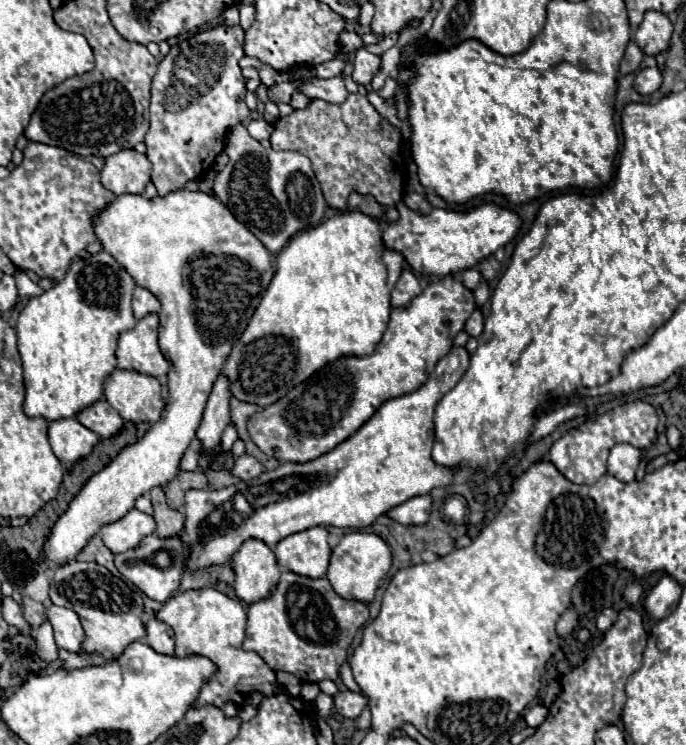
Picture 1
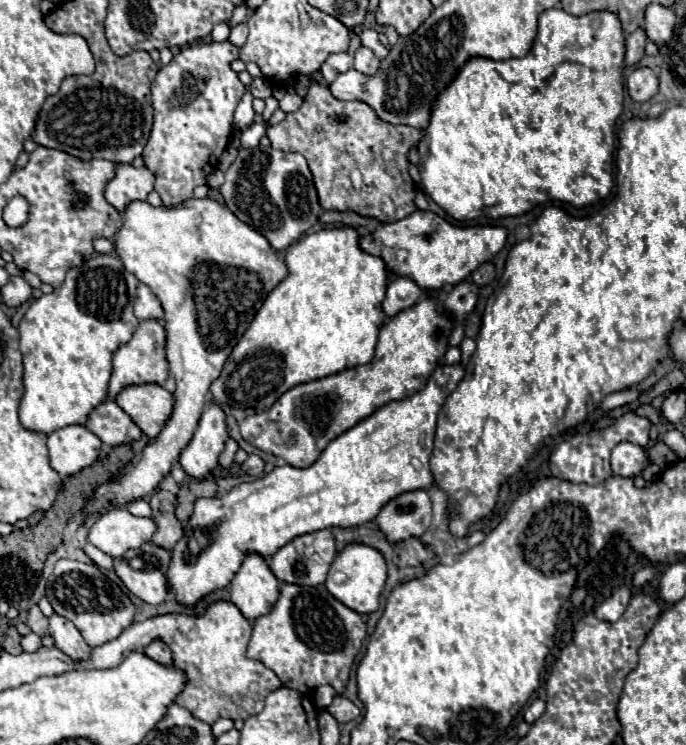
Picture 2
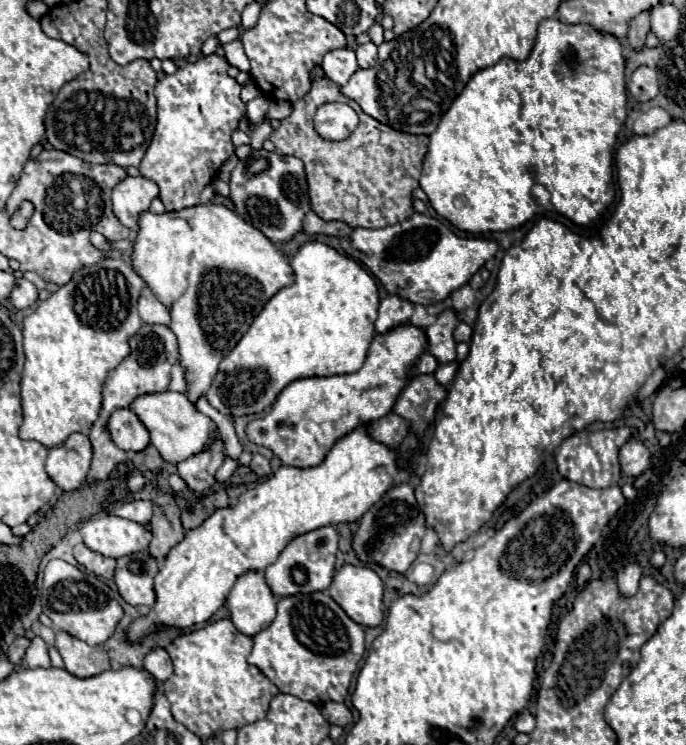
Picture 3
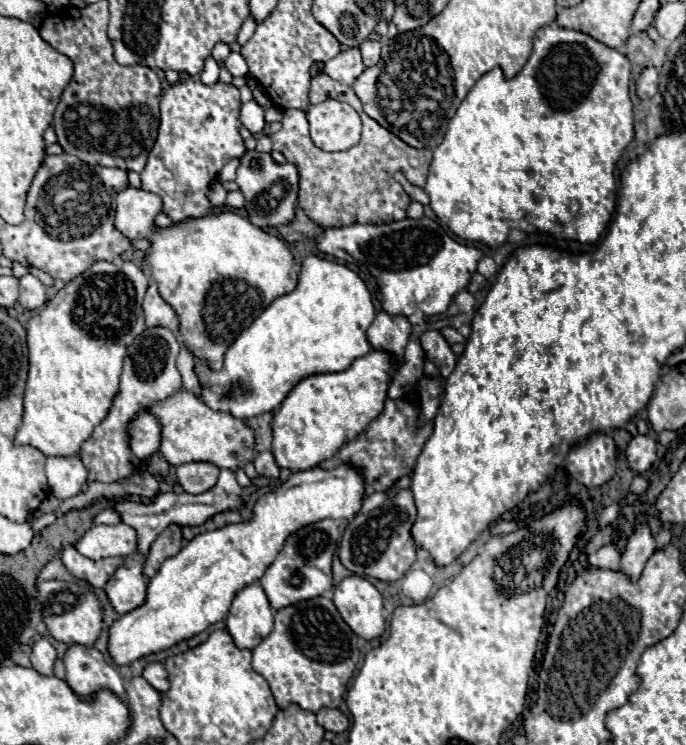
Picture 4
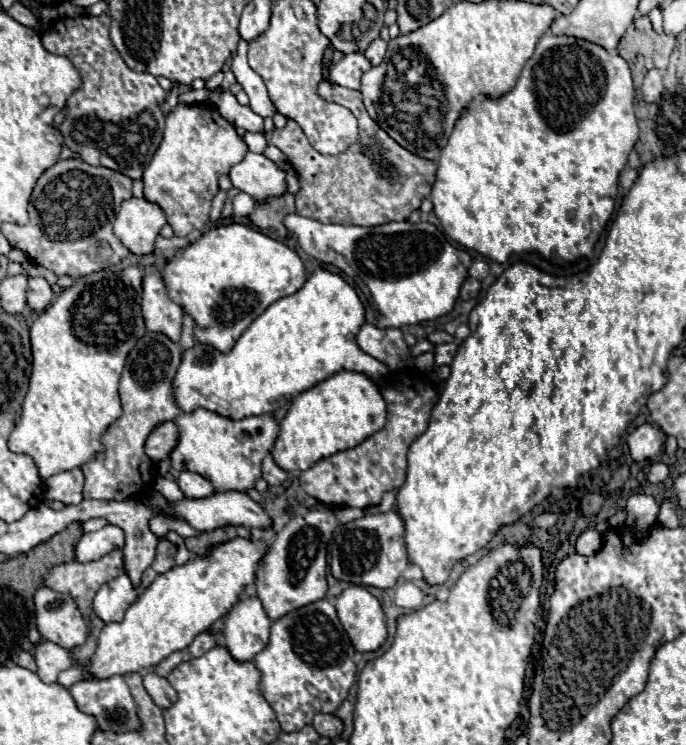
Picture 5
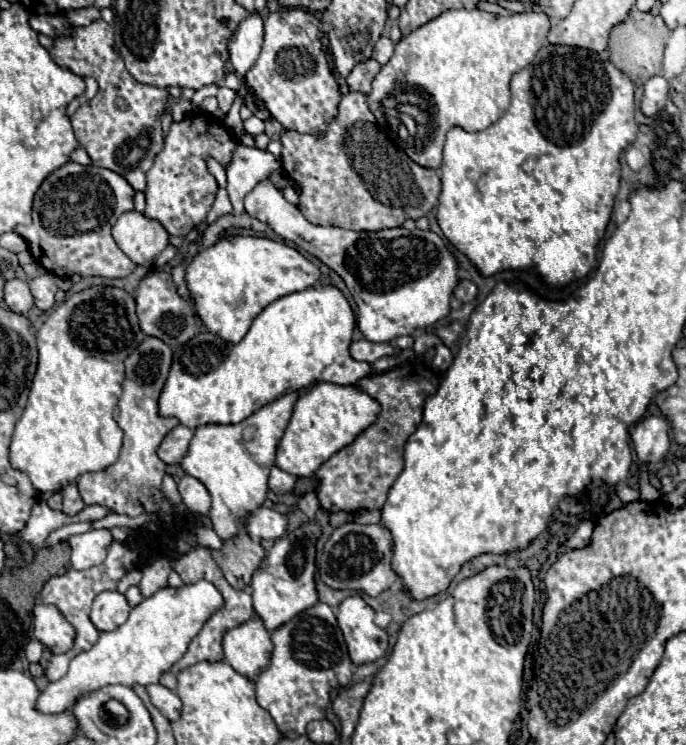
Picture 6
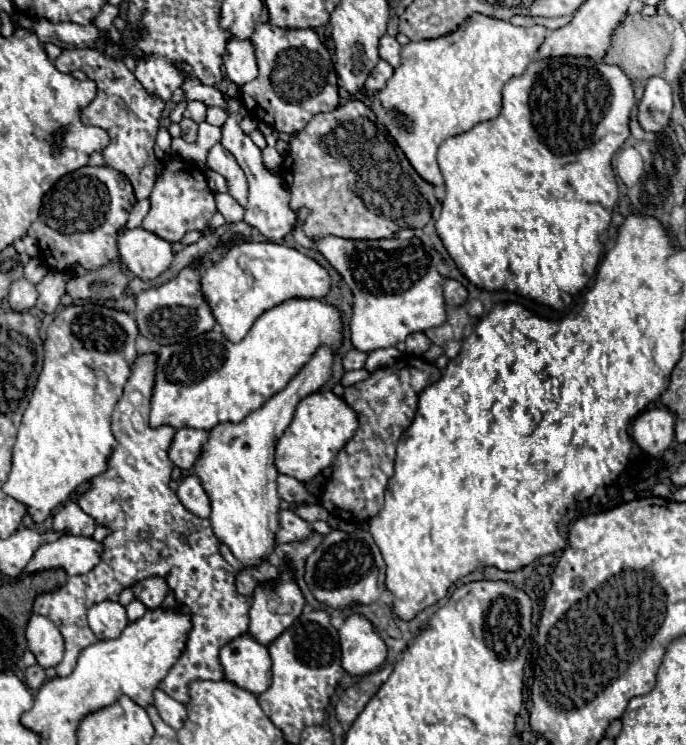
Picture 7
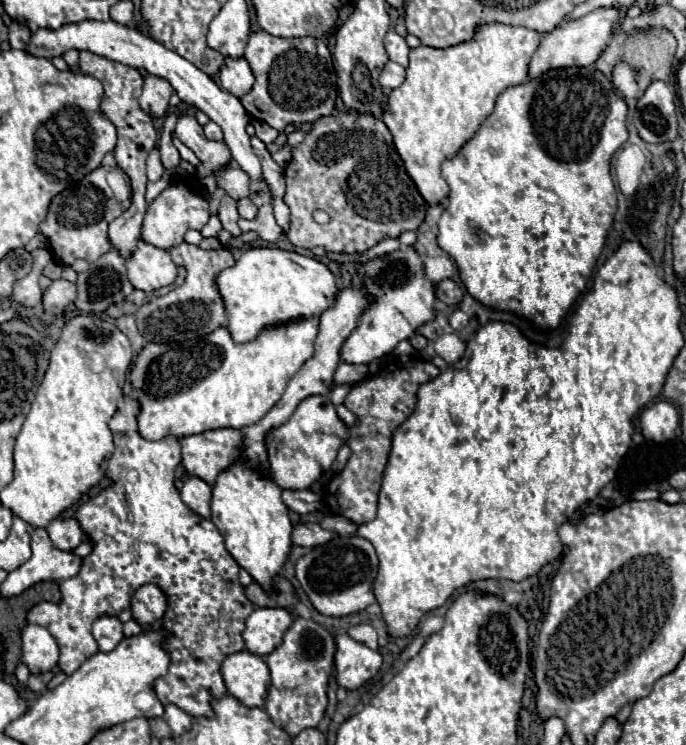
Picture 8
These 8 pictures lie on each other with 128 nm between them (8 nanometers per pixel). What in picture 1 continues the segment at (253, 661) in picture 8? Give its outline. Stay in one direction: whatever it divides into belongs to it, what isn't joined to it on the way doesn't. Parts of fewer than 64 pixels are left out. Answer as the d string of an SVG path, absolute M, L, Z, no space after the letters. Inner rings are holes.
M254 538L246 540L234 554L232 570L236 574L236 598L244 604L254 604L256 600L264 600L264 596L270 596L282 572L272 548Z

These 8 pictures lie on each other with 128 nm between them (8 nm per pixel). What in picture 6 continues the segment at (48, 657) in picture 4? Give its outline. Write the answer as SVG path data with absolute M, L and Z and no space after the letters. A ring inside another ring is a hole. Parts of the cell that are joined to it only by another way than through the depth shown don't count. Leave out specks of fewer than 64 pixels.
M112 542L110 548L108 548L106 560L104 560L100 566L90 568L90 570L84 570L84 572L68 570L66 574L54 576L54 578L50 578L50 580L44 584L44 588L42 588L40 596L38 596L38 602L40 602L40 604L52 604L52 606L56 606L58 612L72 624L72 628L74 628L74 632L76 632L74 646L72 646L68 652L50 658L50 666L48 666L48 670L46 670L48 680L58 680L58 678L62 678L62 676L68 672L70 660L72 660L76 654L80 654L80 652L84 652L84 650L90 650L90 648L96 644L100 632L96 630L90 618L88 618L90 606L92 606L94 598L96 598L100 592L116 590L118 580L120 580L126 572L130 572L132 568L136 568L136 548L130 548L126 542Z

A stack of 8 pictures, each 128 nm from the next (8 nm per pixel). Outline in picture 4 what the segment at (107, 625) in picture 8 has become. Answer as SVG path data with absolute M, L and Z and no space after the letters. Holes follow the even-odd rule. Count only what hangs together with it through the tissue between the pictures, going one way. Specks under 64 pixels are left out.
M128 556L116 574L104 586L108 602L118 614L138 608L146 600L146 580L142 576L142 562Z

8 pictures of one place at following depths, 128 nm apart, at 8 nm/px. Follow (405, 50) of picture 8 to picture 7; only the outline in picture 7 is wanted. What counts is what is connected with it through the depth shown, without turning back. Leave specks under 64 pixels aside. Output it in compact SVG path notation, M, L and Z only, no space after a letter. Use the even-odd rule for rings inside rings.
M386 34L380 40L380 58L390 62L392 66L400 66L400 52L402 52L402 46L394 36Z

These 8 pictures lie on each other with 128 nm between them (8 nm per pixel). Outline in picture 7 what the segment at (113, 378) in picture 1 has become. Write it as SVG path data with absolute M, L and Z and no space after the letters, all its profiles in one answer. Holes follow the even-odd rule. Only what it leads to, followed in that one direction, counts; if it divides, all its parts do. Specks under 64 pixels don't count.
M322 344L288 386L274 394L262 408L246 416L240 424L214 426L204 444L202 456L192 468L212 504L210 524L214 534L244 566L260 566L276 548L276 532L280 530L280 496L276 488L278 470L274 466L274 446L278 436L292 422L298 402L326 386L332 376L332 364L334 352L330 346Z

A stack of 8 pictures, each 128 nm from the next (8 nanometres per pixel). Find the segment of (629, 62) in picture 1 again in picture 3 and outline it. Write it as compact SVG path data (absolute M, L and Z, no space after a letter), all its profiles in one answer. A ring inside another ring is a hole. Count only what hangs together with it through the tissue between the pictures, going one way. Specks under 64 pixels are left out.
M644 10L640 12L632 22L630 22L630 32L628 32L628 44L632 48L642 48L646 34L650 32L650 12Z

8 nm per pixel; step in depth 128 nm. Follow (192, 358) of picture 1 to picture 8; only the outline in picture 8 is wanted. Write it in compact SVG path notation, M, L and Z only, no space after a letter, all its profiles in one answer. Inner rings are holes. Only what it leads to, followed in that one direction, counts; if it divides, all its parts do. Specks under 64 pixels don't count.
M280 248L244 250L232 268L226 268L218 280L228 312L228 330L234 342L252 342L262 330L300 318L316 318L336 302L334 274L318 260L286 252Z

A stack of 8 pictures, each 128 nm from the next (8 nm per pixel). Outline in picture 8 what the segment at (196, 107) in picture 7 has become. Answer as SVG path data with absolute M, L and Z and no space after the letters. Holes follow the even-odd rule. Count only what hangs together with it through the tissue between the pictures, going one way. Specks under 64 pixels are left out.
M188 107L185 110L172 112L172 114L166 116L164 128L162 128L162 134L160 134L160 144L158 144L160 160L162 160L162 166L164 166L164 168L176 168L176 166L180 164L180 154L178 154L176 146L172 144L172 130L174 130L174 126L176 126L176 116L178 116L178 114L190 114L194 116L196 110L194 107Z

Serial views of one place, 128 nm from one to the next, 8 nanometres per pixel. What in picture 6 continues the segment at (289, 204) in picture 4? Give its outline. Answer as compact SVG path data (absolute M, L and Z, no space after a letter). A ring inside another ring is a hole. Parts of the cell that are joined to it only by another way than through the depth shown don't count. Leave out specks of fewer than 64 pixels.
M238 144L236 150L232 152L232 160L224 166L226 178L228 178L228 196L234 206L234 214L244 212L244 196L266 176L272 172L280 170L282 162L278 156L258 150L258 148L248 148L244 144Z

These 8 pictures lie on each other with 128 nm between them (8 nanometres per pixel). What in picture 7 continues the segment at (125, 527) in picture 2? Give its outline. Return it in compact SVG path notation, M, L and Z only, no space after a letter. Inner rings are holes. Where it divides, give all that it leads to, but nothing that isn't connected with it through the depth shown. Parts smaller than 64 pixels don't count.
M60 536L54 542L44 542L18 578L26 578L44 570L62 568L66 574L76 576L92 570L100 562L102 544L82 536Z

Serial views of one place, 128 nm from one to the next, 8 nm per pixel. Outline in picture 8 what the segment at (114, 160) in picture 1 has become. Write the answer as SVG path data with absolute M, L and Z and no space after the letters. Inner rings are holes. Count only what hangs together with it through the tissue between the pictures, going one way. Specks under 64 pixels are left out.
M142 240L138 242L136 252L126 260L126 268L132 286L142 292L154 292L162 286L170 286L178 274L178 268L166 250Z

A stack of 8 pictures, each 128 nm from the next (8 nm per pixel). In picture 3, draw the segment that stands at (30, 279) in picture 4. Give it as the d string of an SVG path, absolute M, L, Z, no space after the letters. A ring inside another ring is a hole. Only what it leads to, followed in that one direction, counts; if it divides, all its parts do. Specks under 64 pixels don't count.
M20 278L10 294L10 302L18 308L18 310L24 310L24 308L30 308L38 302L38 290L32 282L28 282L26 278Z

